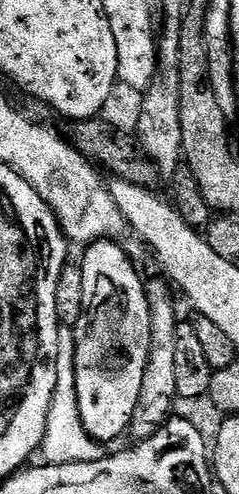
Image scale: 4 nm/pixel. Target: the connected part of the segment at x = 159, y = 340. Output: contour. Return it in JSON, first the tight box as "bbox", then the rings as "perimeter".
{"bbox":[130,278,180,439],"perimeter":[[[154,278],[146,283],[146,292],[150,297],[150,352],[149,360],[146,362],[145,374],[143,375],[143,382],[140,390],[140,398],[135,400],[133,408],[131,409],[131,427],[130,434],[133,439],[146,439],[151,437],[156,430],[163,427],[167,420],[171,417],[172,400],[177,399],[176,388],[176,334],[178,333],[178,326],[180,317],[176,312],[172,296],[169,293],[172,289],[171,283],[165,278]]]}

